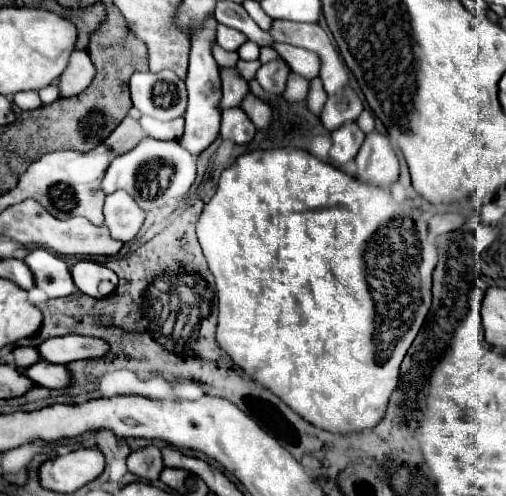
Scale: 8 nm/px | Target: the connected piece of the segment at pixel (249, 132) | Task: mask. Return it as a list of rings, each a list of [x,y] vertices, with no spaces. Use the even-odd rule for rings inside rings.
[[[231,108],[223,112],[221,120],[221,134],[223,140],[231,140],[235,144],[249,144],[255,136],[255,126],[247,118],[241,108]]]

